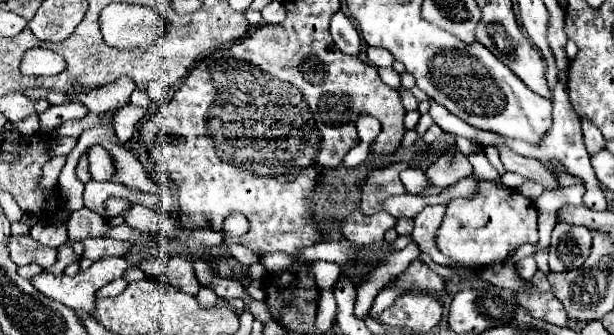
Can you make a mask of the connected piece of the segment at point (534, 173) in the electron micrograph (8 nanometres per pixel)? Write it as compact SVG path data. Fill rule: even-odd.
M504 143L498 145L498 153L500 153L500 161L506 167L506 171L514 171L514 173L522 175L524 179L542 185L548 191L554 191L560 187L556 175L548 169L546 163L532 159L532 157L522 157L522 155L514 153L510 147L506 147Z

